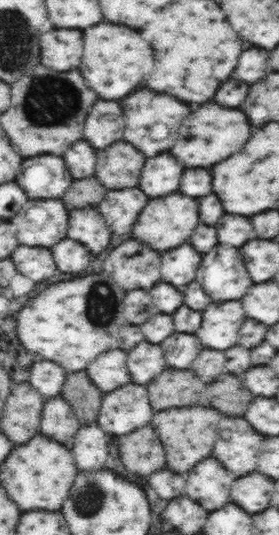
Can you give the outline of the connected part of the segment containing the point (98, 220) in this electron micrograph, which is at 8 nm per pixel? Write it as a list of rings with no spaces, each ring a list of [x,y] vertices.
[[[72,211],[68,237],[86,245],[88,251],[100,253],[110,245],[112,235],[98,211]]]

